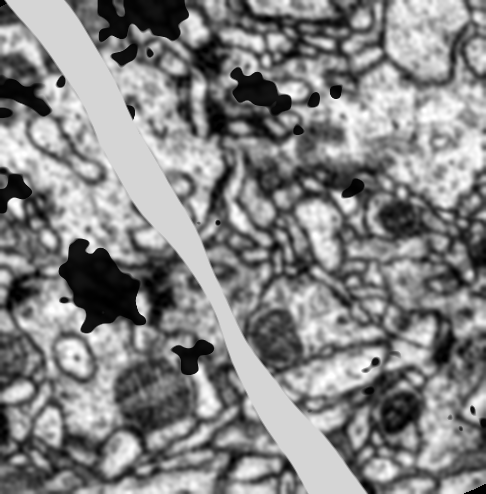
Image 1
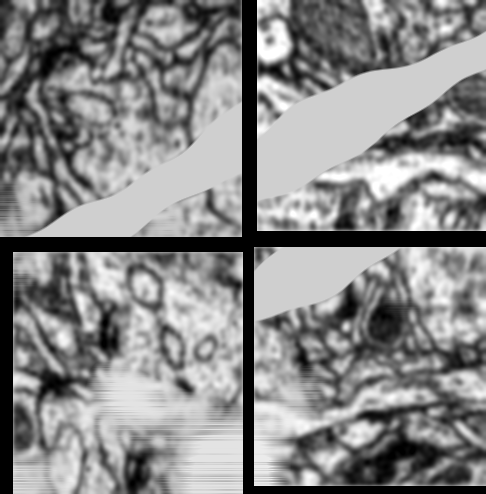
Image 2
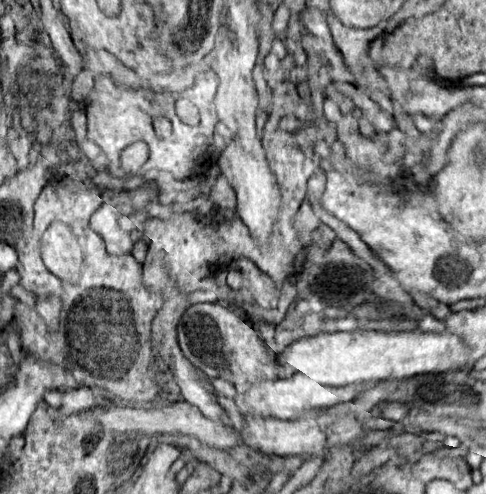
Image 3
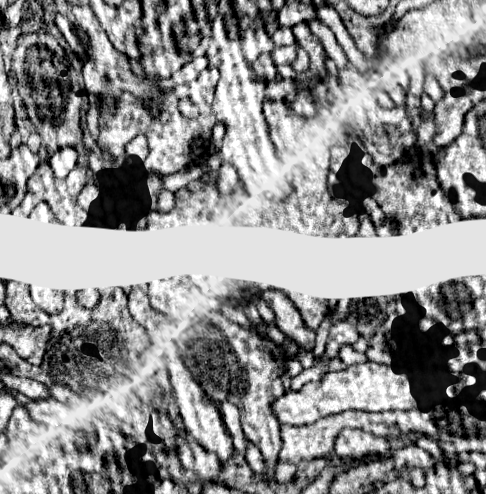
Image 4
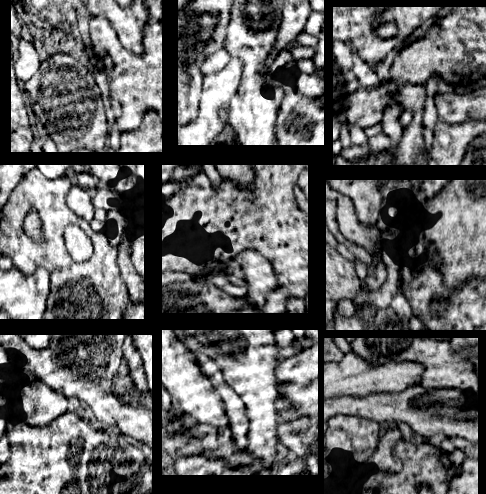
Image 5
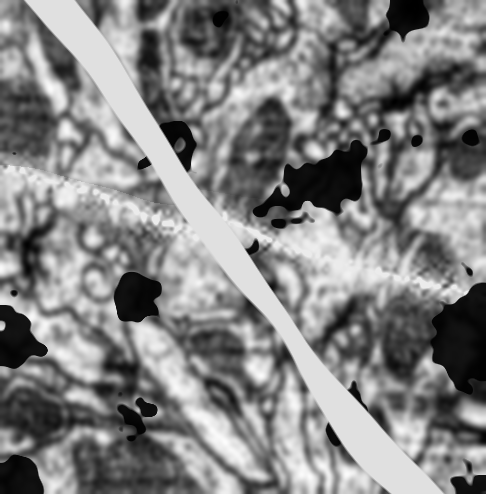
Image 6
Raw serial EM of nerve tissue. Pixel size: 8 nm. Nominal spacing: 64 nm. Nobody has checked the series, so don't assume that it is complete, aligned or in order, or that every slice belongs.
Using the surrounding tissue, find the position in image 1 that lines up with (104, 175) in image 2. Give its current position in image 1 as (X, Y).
(336, 142)

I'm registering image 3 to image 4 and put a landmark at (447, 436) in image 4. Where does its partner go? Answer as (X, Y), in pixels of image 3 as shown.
(422, 405)

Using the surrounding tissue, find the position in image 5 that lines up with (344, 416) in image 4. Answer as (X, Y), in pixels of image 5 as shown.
(336, 402)

